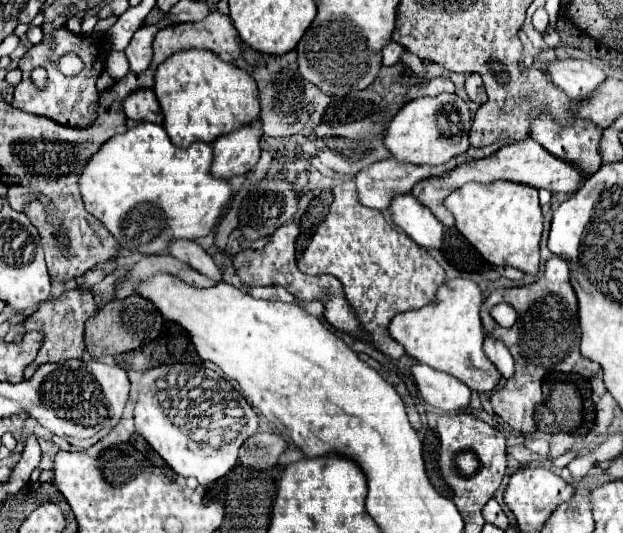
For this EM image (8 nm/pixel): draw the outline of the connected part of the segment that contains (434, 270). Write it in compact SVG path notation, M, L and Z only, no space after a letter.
M353 180L333 188L329 214L299 260L299 270L311 276L335 276L343 284L345 298L355 310L361 328L371 334L371 344L395 360L401 358L405 350L393 342L387 332L387 324L399 312L423 308L431 302L439 284L445 282L445 270L429 256L427 250L411 242L407 234L395 232L379 210L359 206Z

